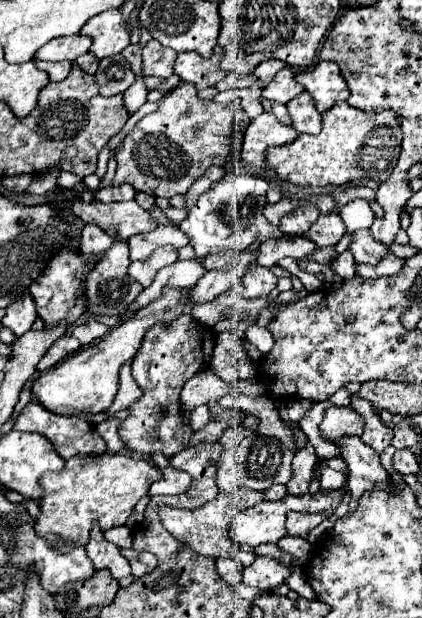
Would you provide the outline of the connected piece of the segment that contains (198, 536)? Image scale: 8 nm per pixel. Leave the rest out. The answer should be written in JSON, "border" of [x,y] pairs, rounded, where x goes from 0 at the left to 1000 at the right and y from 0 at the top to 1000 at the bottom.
{"border":[[[566,786],[562,793],[552,793],[547,799],[533,799],[519,793],[519,803],[500,812],[491,812],[481,822],[472,825],[424,825],[424,822],[405,822],[405,819],[386,819],[382,822],[382,841],[391,848],[391,854],[419,867],[429,877],[448,880],[467,896],[481,900],[505,900],[505,903],[540,903],[559,898],[557,890],[569,888],[569,882],[552,880],[552,874],[543,871],[543,845],[562,832],[626,809],[626,796],[614,793],[590,793],[581,786]]]}

